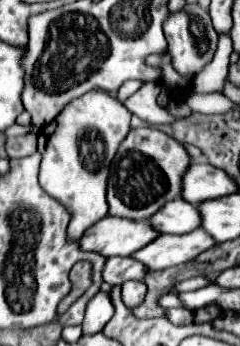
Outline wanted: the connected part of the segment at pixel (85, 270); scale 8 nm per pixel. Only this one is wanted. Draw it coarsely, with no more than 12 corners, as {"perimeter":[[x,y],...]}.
{"perimeter":[[79,261],[71,269],[73,289],[59,303],[62,315],[93,283],[93,267]]}

